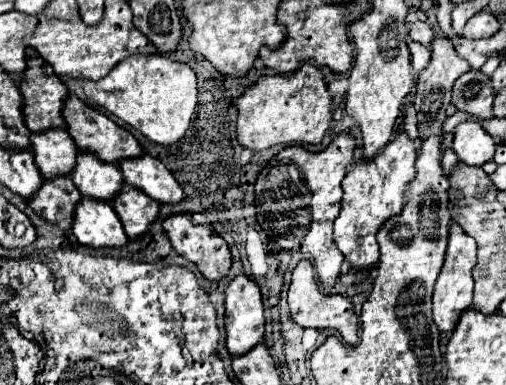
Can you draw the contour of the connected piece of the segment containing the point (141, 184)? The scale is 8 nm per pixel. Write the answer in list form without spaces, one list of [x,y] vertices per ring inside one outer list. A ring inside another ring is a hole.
[[[147,153],[139,159],[123,159],[119,167],[127,185],[137,187],[159,203],[175,205],[185,197],[181,185],[175,181],[169,169],[159,159]]]

